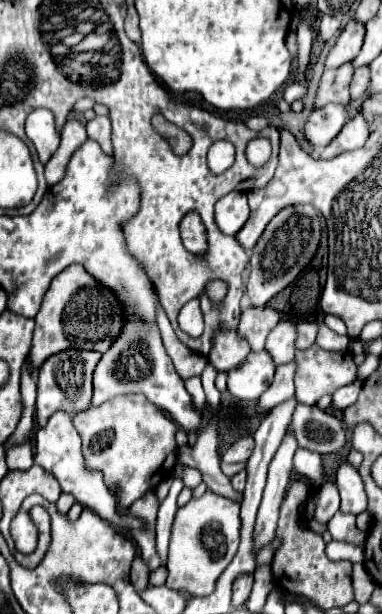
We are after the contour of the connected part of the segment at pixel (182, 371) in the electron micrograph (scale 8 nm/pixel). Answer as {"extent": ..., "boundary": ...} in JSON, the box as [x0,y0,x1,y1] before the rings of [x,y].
{"extent":[158,308,208,378],"boundary":[[[158,308],[158,326],[160,326],[160,332],[162,332],[166,352],[168,352],[168,356],[172,358],[172,362],[176,366],[176,372],[182,378],[200,376],[208,360],[200,358],[198,354],[192,354],[184,344],[180,344],[180,340],[176,338],[176,334],[174,334],[170,322],[168,322],[168,316],[164,314],[162,308]]]}

